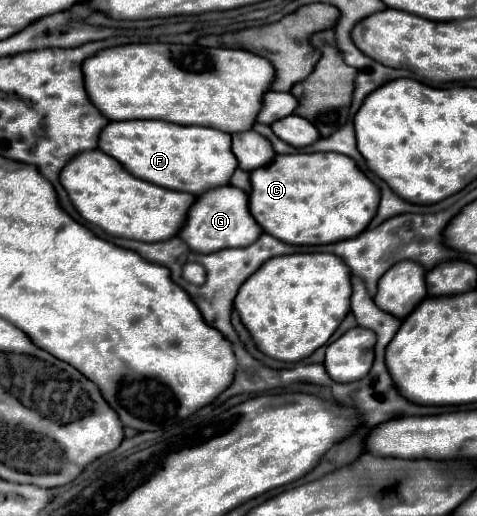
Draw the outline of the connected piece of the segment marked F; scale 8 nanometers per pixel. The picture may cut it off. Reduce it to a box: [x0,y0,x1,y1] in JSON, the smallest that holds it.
[99,121,237,193]

